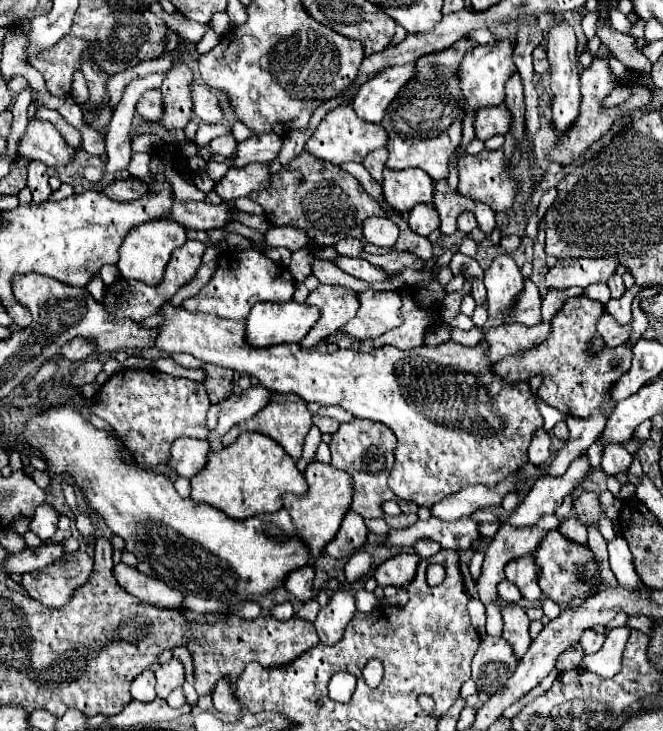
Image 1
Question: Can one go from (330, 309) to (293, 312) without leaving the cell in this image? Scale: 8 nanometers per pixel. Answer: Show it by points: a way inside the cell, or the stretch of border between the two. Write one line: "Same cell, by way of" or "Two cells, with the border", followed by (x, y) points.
Two cells, with the border (299, 344), (321, 316), (318, 307), (306, 303)

